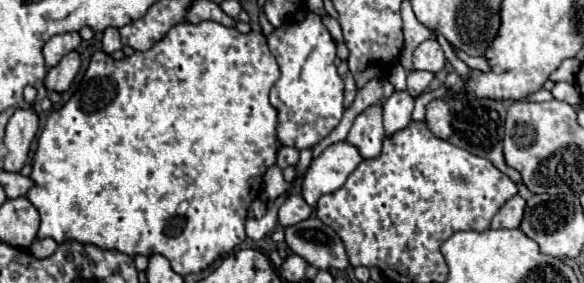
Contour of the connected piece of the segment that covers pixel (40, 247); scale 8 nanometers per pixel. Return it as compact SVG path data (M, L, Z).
M42 239L42 241L34 241L32 243L32 247L30 247L30 251L32 251L32 255L36 257L36 259L46 259L46 257L50 257L54 251L56 251L56 247L58 247L58 243L54 241L54 239Z

